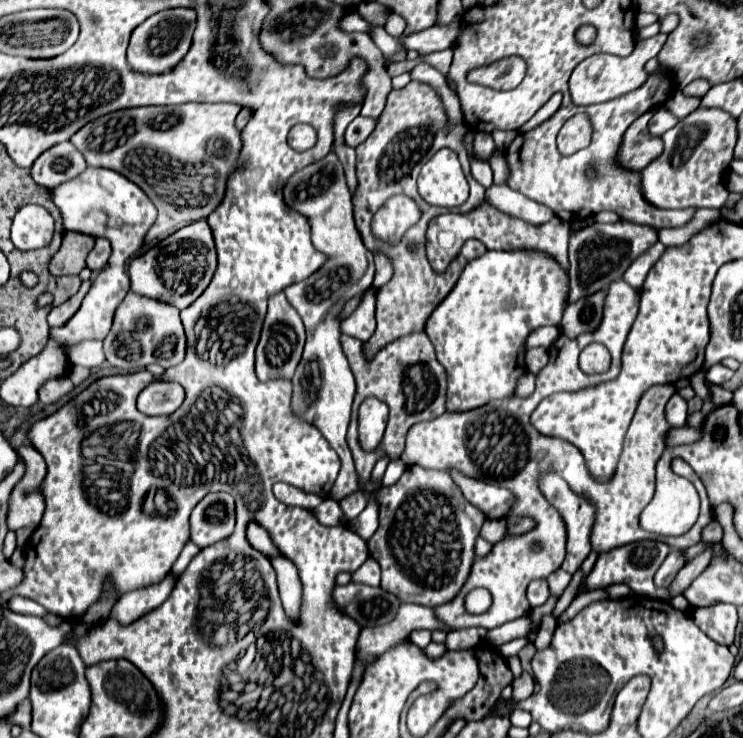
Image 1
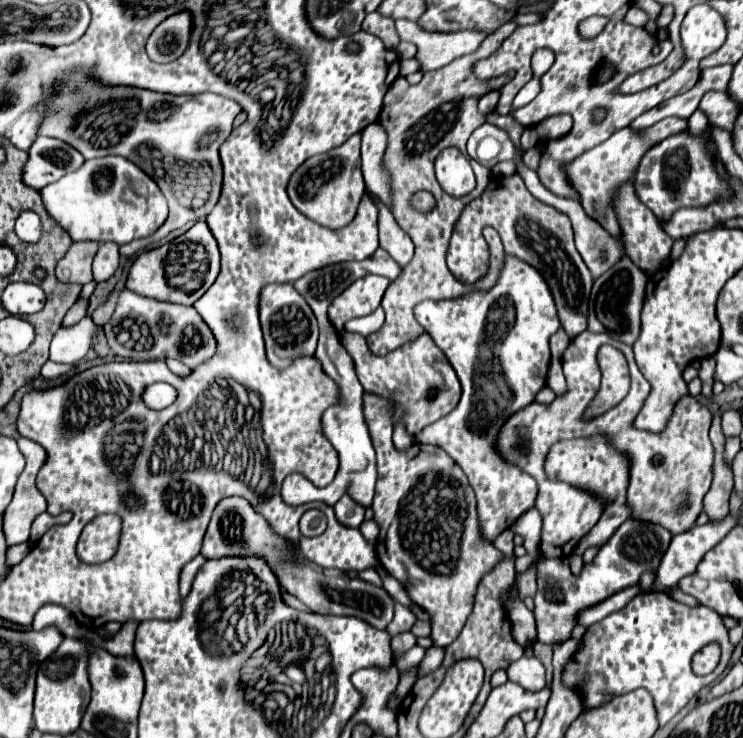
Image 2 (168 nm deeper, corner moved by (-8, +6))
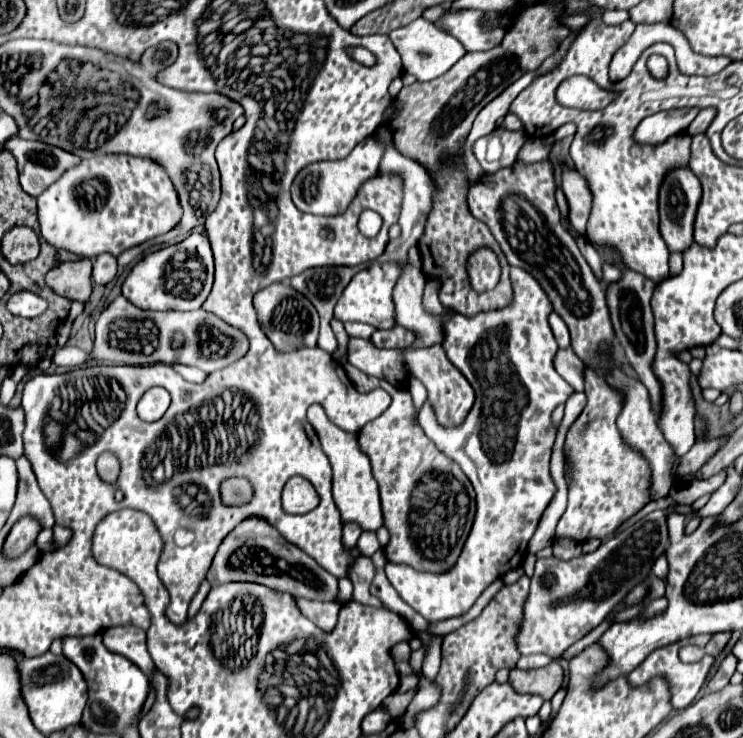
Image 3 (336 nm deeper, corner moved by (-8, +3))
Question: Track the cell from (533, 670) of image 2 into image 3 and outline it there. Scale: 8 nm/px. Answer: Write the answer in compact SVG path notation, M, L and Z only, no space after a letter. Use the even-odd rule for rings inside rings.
M556 660L550 662L548 666L536 668L536 670L512 668L508 682L520 694L538 694L544 700L550 700L560 690L562 668Z

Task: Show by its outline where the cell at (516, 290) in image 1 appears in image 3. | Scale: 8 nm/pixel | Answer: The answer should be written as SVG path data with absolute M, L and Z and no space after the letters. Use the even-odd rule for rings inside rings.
M514 268L512 272L512 290L514 294L508 306L500 310L478 312L474 316L462 316L456 310L440 304L438 294L436 294L436 280L426 282L422 306L430 316L440 318L442 348L446 350L448 360L456 364L456 368L462 370L462 374L468 380L472 380L472 388L476 392L476 402L470 414L466 416L462 424L454 428L440 426L436 418L432 416L432 410L428 404L422 406L420 416L418 416L424 434L464 470L464 474L468 476L476 492L476 518L456 566L444 574L434 574L434 576L412 570L410 566L396 566L390 562L384 566L386 578L390 580L394 590L400 594L400 598L408 606L412 606L420 616L424 616L428 622L446 620L446 618L468 612L472 604L478 600L478 596L496 578L504 576L508 570L522 564L524 554L526 554L526 542L532 538L544 508L550 504L556 492L556 486L550 478L550 454L552 454L552 444L556 438L556 428L550 422L550 414L558 404L566 402L566 398L572 394L572 388L568 386L568 382L560 378L560 374L552 366L558 346L548 324L552 304L546 298L546 292L536 282L536 278L522 268Z

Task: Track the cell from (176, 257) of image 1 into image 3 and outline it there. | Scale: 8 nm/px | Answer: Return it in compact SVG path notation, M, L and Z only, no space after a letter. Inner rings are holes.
M190 234L180 244L144 256L126 276L122 294L144 310L198 310L212 290L214 258L204 234Z

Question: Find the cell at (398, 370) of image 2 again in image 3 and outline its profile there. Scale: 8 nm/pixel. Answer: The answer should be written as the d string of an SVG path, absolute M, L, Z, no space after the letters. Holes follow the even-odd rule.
M350 338L348 340L348 354L346 360L358 368L360 372L368 374L368 376L376 376L376 378L388 378L394 380L392 376L400 376L400 386L408 386L408 382L412 378L420 380L426 390L428 390L428 402L436 414L436 420L442 426L456 426L464 420L464 414L468 414L468 410L472 408L474 402L474 394L472 394L472 386L468 384L468 380L460 374L460 370L456 370L456 366L452 366L452 362L448 362L444 348L440 344L436 346L428 346L428 348L406 348L406 350L380 350L376 348L370 340L362 340L362 338Z

